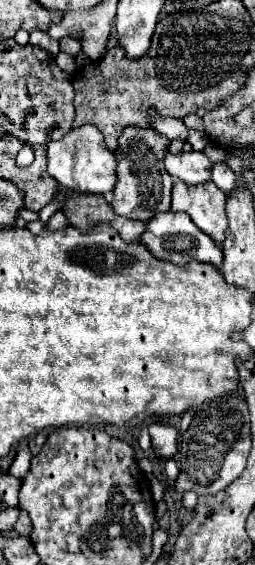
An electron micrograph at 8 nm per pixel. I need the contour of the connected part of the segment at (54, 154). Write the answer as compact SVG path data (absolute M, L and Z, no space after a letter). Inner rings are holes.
M91 124L75 128L73 132L69 132L57 142L49 142L47 160L49 160L47 172L63 188L71 188L75 192L89 192L89 194L107 194L115 188L115 180L117 180L115 154L105 146L103 134Z

